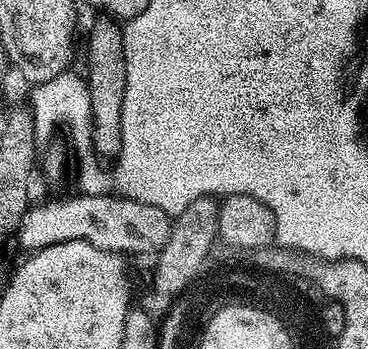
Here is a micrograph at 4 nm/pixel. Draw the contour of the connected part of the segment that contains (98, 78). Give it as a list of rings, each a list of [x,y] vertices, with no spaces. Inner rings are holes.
[[[96,17],[88,31],[88,100],[92,110],[92,143],[101,157],[119,156],[122,145],[122,97],[126,97],[124,29],[115,18]]]

